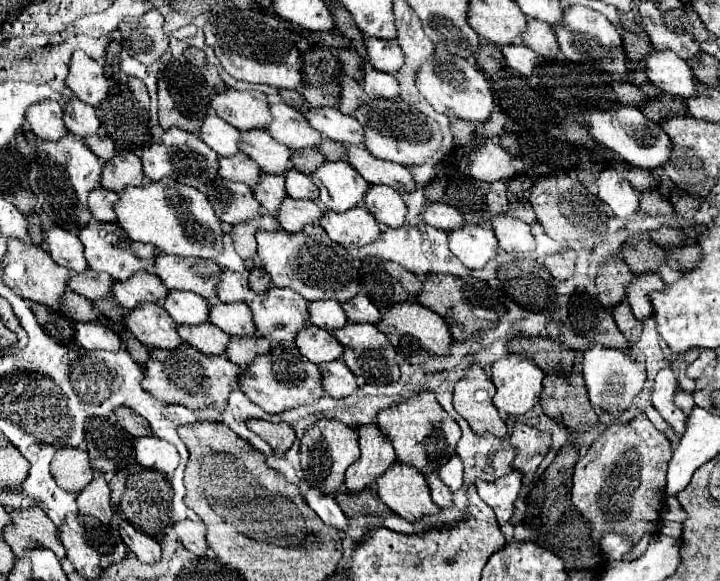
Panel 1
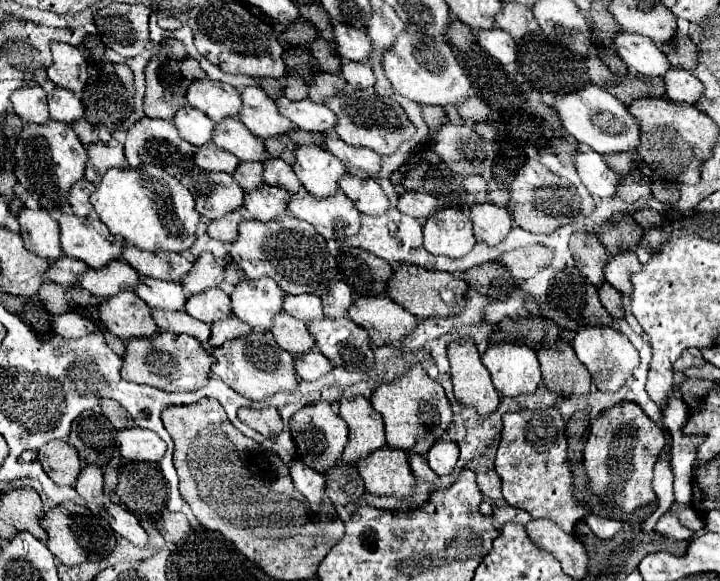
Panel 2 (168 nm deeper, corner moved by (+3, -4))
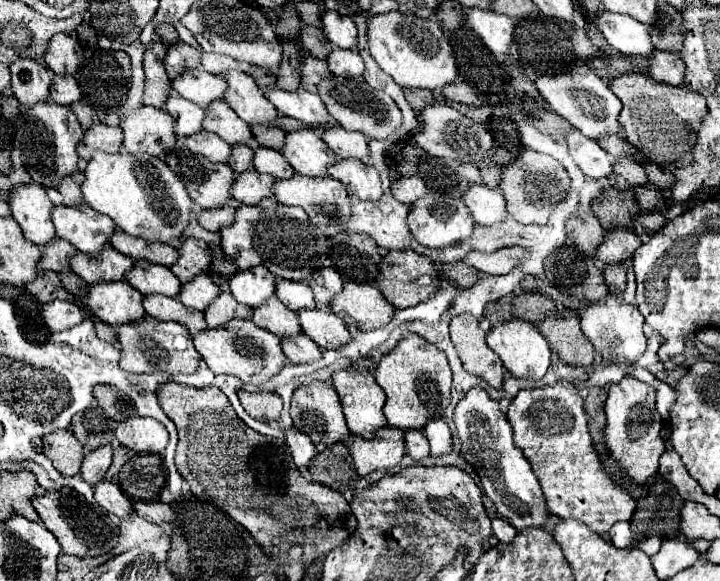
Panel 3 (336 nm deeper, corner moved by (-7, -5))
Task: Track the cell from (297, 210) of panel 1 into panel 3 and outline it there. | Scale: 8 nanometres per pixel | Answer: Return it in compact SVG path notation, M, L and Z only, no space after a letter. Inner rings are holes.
M246 171L246 175L236 175L232 197L246 205L256 205L264 197L272 197L272 183L274 177L254 171Z

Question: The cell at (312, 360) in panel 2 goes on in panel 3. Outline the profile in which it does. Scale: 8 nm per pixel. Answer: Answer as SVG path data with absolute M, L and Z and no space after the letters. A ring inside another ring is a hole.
M304 333L296 337L280 337L280 343L282 343L282 351L292 363L312 363L322 355L320 347L314 345L312 339L306 337Z

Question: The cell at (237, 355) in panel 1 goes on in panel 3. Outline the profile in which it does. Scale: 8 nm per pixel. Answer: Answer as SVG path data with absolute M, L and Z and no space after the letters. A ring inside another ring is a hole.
M220 281L218 287L220 287L222 293L218 295L218 299L214 299L214 303L210 303L210 307L206 307L206 313L204 313L204 319L206 319L208 327L222 327L230 319L250 319L252 309L242 305L242 303L238 303L230 295L228 283Z

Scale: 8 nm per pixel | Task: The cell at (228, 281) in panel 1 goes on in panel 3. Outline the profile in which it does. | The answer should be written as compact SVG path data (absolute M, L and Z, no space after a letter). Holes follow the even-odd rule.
M184 237L178 247L178 263L170 267L170 271L182 281L192 281L198 273L204 273L210 269L212 263L212 251L204 241L188 239Z

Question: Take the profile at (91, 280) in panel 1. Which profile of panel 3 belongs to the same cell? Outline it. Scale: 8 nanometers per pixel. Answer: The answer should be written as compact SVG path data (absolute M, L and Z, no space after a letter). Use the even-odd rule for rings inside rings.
M56 237L54 243L46 243L46 247L42 247L42 259L38 259L38 267L62 273L70 267L68 255L72 251L74 251L74 247L70 243Z

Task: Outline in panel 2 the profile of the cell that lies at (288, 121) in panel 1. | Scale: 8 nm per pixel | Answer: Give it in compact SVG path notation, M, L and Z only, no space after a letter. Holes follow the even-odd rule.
M246 88L242 92L242 114L240 114L240 122L258 138L268 140L280 134L288 134L290 130L294 130L292 122L288 122L288 118L284 118L278 110L276 110L276 102L272 98L266 96L266 92L262 88Z

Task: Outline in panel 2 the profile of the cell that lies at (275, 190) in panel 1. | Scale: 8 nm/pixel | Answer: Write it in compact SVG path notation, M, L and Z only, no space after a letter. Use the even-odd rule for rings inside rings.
M242 162L236 170L236 174L232 174L232 178L242 186L244 192L252 192L252 190L258 190L258 186L264 186L262 174L264 174L264 164Z

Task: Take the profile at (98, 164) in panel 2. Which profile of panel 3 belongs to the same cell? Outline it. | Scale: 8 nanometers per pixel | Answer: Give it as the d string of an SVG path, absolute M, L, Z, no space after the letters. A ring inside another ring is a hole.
M102 123L84 129L84 137L78 143L78 155L88 161L94 149L100 149L106 153L118 153L122 149L122 129L102 125Z

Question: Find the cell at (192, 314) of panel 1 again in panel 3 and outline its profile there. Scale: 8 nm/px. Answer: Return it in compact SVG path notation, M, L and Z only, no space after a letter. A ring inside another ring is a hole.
M134 261L134 267L126 271L124 279L132 287L136 287L142 295L160 293L166 297L178 297L180 285L182 285L168 267L146 263L146 261Z

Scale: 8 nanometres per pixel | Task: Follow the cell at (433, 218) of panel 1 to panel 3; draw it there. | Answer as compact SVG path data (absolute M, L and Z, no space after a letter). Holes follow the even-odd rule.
M418 175L400 177L390 185L390 189L392 189L394 199L398 199L400 203L406 203L406 205L412 205L416 199L420 199L428 193L424 181Z

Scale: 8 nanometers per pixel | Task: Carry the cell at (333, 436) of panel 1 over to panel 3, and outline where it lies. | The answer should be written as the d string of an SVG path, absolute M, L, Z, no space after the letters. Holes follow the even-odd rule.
M312 381L308 385L298 385L294 389L294 395L292 395L290 415L292 415L294 427L298 427L302 433L306 433L312 439L316 451L324 451L328 445L342 441L344 437L350 435L342 407L340 407L340 401L338 401L338 393L334 391L332 383Z

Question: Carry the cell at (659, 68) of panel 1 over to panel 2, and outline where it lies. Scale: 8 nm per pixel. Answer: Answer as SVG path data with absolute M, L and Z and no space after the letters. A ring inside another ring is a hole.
M620 32L616 34L614 44L628 68L646 78L664 78L664 74L668 74L668 70L672 68L666 54L644 36Z

